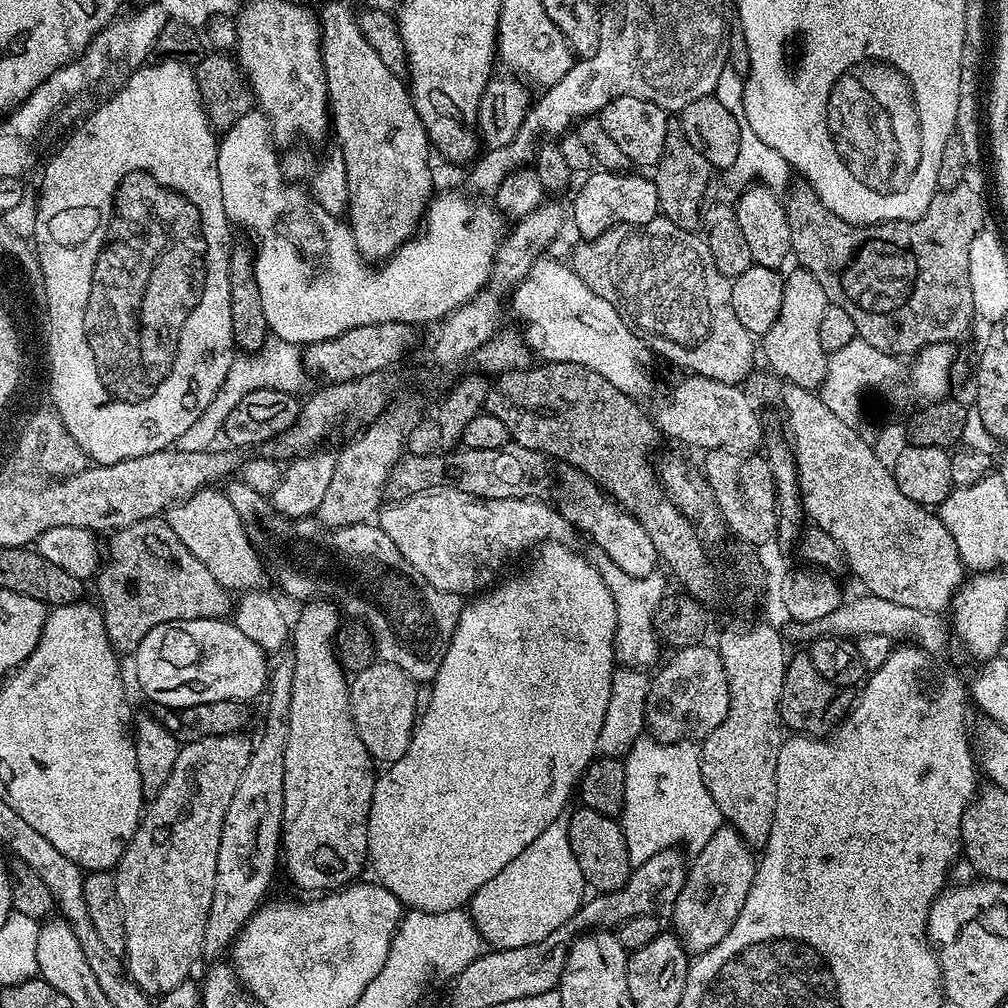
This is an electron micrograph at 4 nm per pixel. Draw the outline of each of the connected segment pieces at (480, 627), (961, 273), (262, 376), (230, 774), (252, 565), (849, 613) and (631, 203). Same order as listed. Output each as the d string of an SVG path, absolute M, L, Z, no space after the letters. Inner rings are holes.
M545 542L535 549L532 561L517 576L504 580L500 585L489 587L468 604L459 609L456 629L448 641L442 666L431 685L432 697L428 700L428 709L423 709L412 733L412 741L402 754L402 758L391 761L385 772L376 777L374 798L370 802L368 815L368 855L370 868L376 871L375 879L383 884L390 894L394 894L405 909L426 912L454 911L463 909L472 896L494 874L499 874L550 822L565 815L564 807L568 804L568 795L573 795L585 770L598 756L598 734L602 730L602 718L606 718L606 706L610 702L612 674L616 660L616 603L600 577L600 569L595 563L583 560L576 552L571 552L564 542Z
M796 178L789 183L786 189L786 199L784 200L784 209L786 210L786 218L790 222L790 242L792 243L792 256L794 257L795 263L799 267L805 268L810 274L814 274L814 278L818 278L818 284L822 286L822 290L826 290L826 298L836 298L836 306L842 307L846 310L847 314L850 314L850 317L854 320L854 326L856 327L856 335L866 342L870 343L871 346L877 347L878 350L884 351L890 356L895 356L897 358L903 358L903 356L908 356L907 358L915 357L917 352L920 352L926 346L931 344L945 344L947 342L956 342L956 339L971 326L972 320L974 321L974 298L970 294L970 246L974 242L974 238L978 233L985 231L986 224L984 224L984 200L980 197L980 192L978 189L972 189L970 186L971 183L965 182L959 184L957 188L946 188L940 191L937 191L936 199L930 202L930 206L926 206L926 214L922 214L916 220L904 220L904 226L902 226L902 244L906 248L912 250L912 258L914 262L910 264L892 264L892 278L890 280L860 280L860 272L858 276L854 276L854 282L852 282L852 296L844 296L844 288L846 284L840 280L840 272L844 268L844 262L848 258L848 254L852 252L854 246L846 246L846 240L844 238L854 238L854 224L846 222L842 218L838 218L838 214L834 214L826 205L822 202L822 198L818 198L818 194L814 190L814 186L810 186L810 182L803 178Z
M268 338L256 352L240 354L233 359L226 374L226 382L222 382L218 394L214 394L210 406L206 406L202 418L198 418L198 422L194 422L194 426L190 426L186 434L177 438L175 447L182 451L209 451L215 445L212 443L215 442L216 435L224 432L224 423L226 418L230 418L230 410L234 410L234 406L238 406L238 402L246 398L246 394L263 388L296 394L299 393L298 390L303 386L304 380L306 381L306 373L301 349L285 340Z
M237 734L235 736L215 736L214 738L202 738L193 744L183 745L177 754L177 761L167 779L165 786L156 797L143 809L140 817L140 825L136 827L136 833L130 838L126 850L122 854L119 864L114 869L116 878L115 894L120 903L120 909L124 915L124 938L122 941L123 955L126 957L126 971L129 980L140 987L141 991L149 994L163 994L174 990L184 980L189 979L193 974L192 967L202 956L202 938L206 930L206 922L210 914L210 906L214 898L214 878L216 877L216 867L218 866L218 842L222 838L222 826L226 818L226 810L230 810L230 798L234 798L234 790L238 790L238 782L250 762L253 741L247 740L247 735Z
M219 487L203 488L180 503L173 504L167 509L166 519L170 530L182 538L182 546L205 563L214 578L228 590L255 589L264 572L266 576L265 565L238 518L238 510L234 510L230 498Z
M871 594L863 595L857 600L841 603L832 613L818 618L817 621L801 623L798 628L801 638L808 642L818 636L855 638L866 634L882 634L889 636L893 642L915 641L929 654L937 654L936 652L942 651L947 646L950 624L941 613L914 610L914 606L898 606L898 602L890 602L887 598L878 598Z
M596 170L583 177L584 185L576 192L572 210L570 206L570 219L577 224L583 239L593 240L617 226L648 226L658 216L661 209L654 180L644 174L632 175L627 171Z

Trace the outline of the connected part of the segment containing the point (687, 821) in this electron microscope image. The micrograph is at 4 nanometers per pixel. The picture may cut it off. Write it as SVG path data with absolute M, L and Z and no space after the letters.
M641 738L623 757L626 770L626 798L622 813L622 827L626 838L626 850L633 866L654 858L667 848L680 846L683 840L692 836L692 831L700 832L701 845L710 842L714 830L722 827L722 817L710 790L706 790L700 765L700 744L690 740L679 740L673 744L662 744L655 738Z

